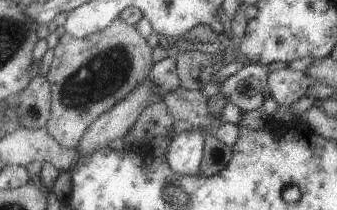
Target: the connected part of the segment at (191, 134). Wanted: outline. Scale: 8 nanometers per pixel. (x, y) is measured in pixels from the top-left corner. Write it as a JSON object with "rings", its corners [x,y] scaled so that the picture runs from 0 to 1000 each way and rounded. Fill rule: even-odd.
{"rings":[[[591,619],[528,624],[487,738],[501,795],[537,833],[591,833],[608,667]]]}

